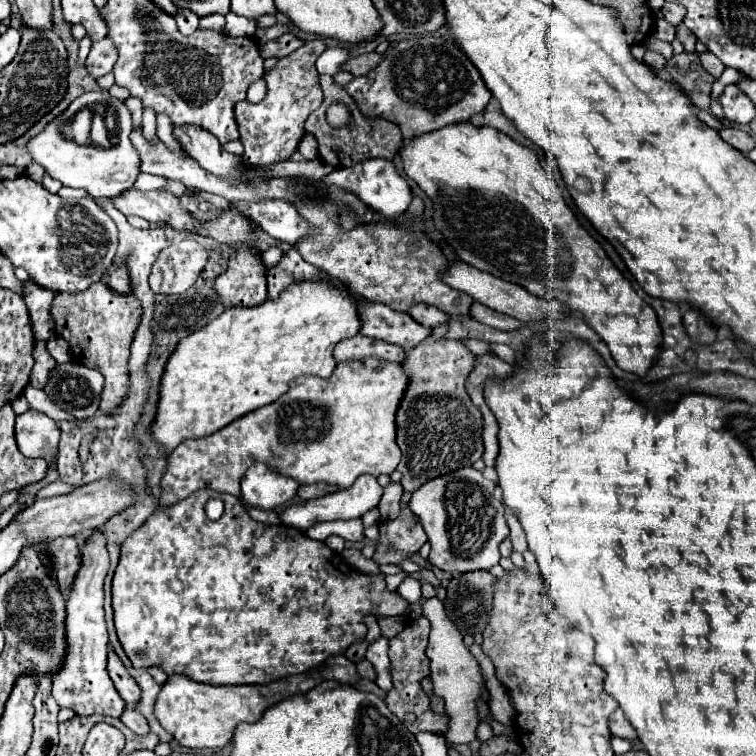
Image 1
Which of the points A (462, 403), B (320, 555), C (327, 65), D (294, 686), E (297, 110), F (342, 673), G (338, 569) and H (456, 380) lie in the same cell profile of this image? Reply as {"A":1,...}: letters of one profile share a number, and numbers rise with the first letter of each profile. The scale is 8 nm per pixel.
{"A":1,"B":2,"C":3,"D":4,"E":5,"F":4,"G":2,"H":1}

